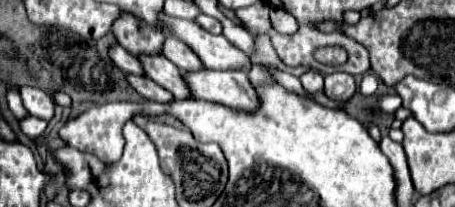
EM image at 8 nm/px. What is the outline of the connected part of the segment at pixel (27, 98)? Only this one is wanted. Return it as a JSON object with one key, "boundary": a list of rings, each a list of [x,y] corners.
{"boundary":[[[18,87],[24,107],[30,115],[38,119],[52,119],[54,117],[54,101],[40,89],[40,87]]]}

